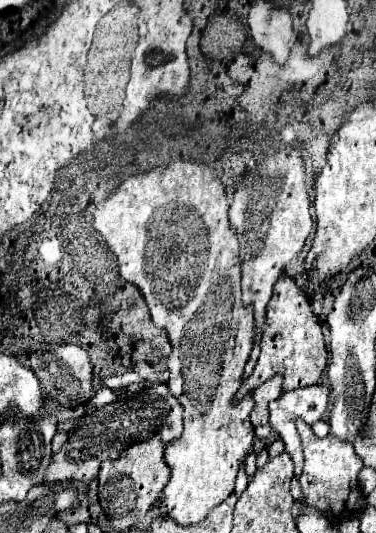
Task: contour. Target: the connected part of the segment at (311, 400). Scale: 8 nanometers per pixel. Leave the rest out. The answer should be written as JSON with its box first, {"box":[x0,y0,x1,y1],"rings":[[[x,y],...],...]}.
{"box":[268,384,332,458],"rings":[[[316,384],[316,386],[288,390],[268,406],[270,424],[278,432],[278,436],[284,440],[286,452],[290,456],[294,454],[296,458],[302,458],[300,436],[296,432],[296,420],[302,418],[312,424],[324,418],[330,404],[332,404],[330,390],[324,384]]]}

